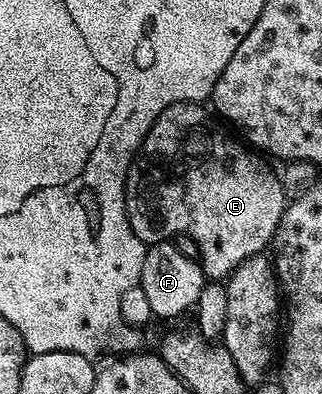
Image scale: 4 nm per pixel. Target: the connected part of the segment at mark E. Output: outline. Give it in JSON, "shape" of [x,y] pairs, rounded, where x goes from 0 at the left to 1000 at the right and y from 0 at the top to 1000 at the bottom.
{"shape":[[[615,259],[537,264],[497,289],[497,299],[484,299],[472,330],[460,330],[447,360],[429,373],[429,391],[416,398],[404,437],[391,447],[391,541],[422,604],[444,609],[457,624],[537,612],[540,599],[553,594],[593,596],[606,607],[609,624],[618,627],[612,657],[627,673],[627,688],[637,690],[643,713],[689,716],[711,706],[764,657],[817,647],[842,627],[857,584],[870,574],[870,553],[888,541],[894,495],[888,497],[888,477],[876,470],[873,452],[823,416],[829,409],[798,383],[767,373],[748,353],[724,355],[720,348],[702,343],[699,330],[705,332],[705,327],[649,282],[640,287],[627,274],[637,272]]]}

